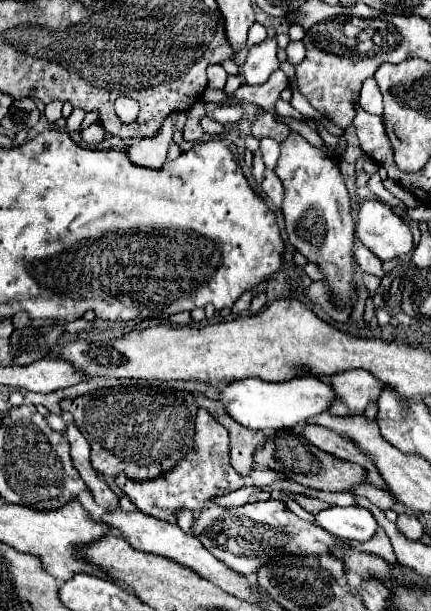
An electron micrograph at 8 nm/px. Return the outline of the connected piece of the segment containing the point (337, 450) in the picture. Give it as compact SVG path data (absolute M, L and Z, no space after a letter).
M309 424L309 426L303 430L303 436L305 436L313 446L321 448L323 452L329 452L329 454L333 454L335 458L341 458L341 460L355 462L355 464L363 466L365 472L367 472L367 474L365 474L365 480L367 480L369 484L373 484L373 486L377 486L377 488L381 488L381 490L389 490L387 484L385 484L385 480L381 480L381 474L377 472L375 464L369 460L369 456L357 452L357 446L355 446L351 440L347 440L347 438L343 438L343 436L339 436L339 434L335 434L335 432L331 432L329 428L315 426L315 424Z

